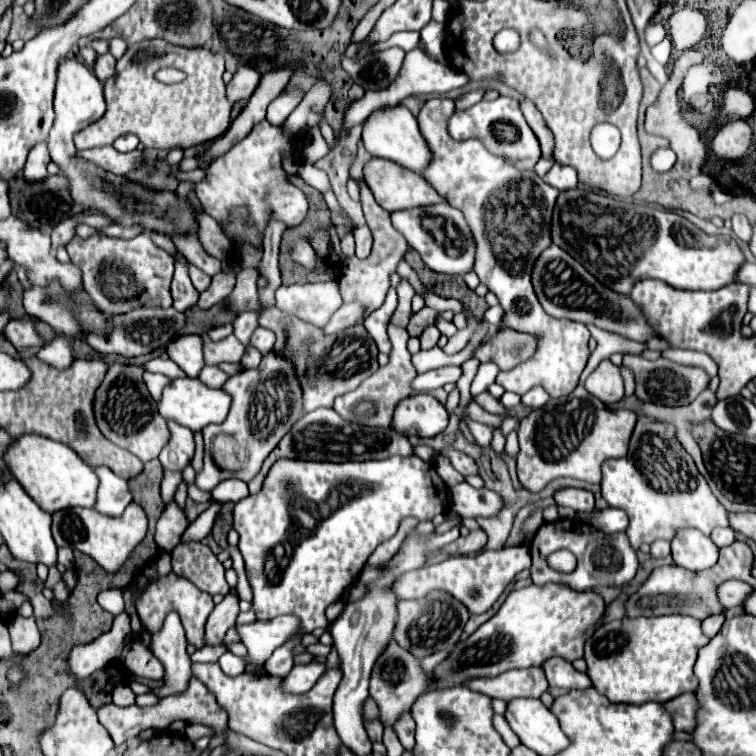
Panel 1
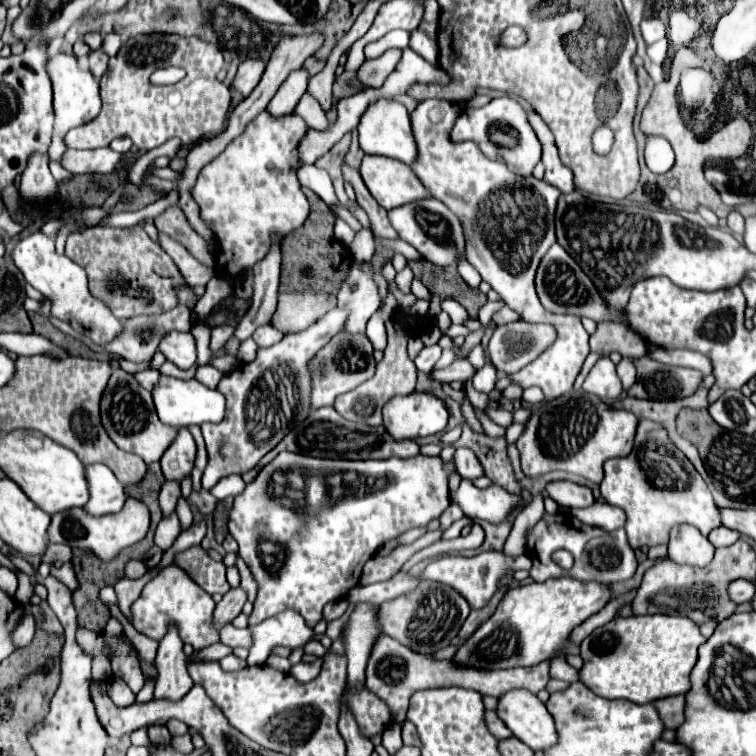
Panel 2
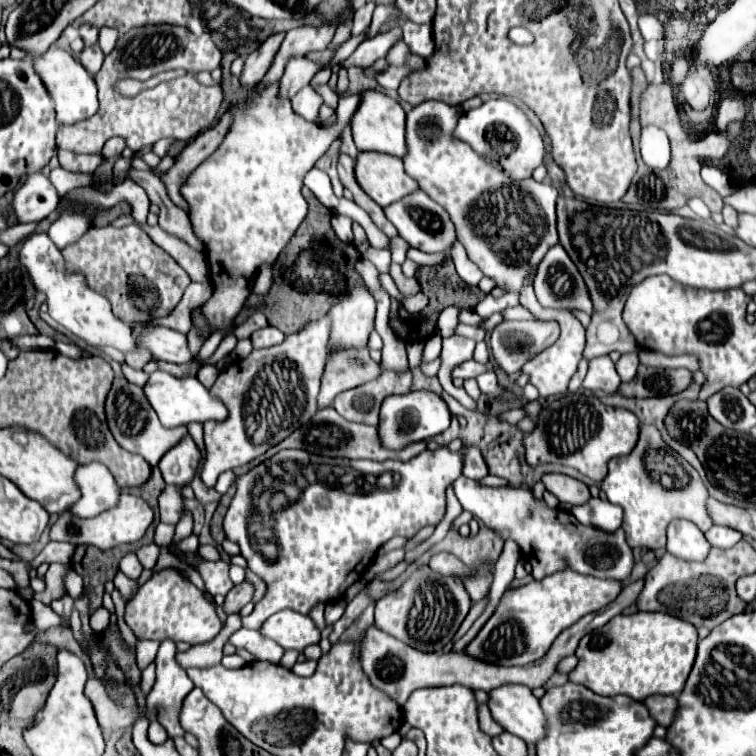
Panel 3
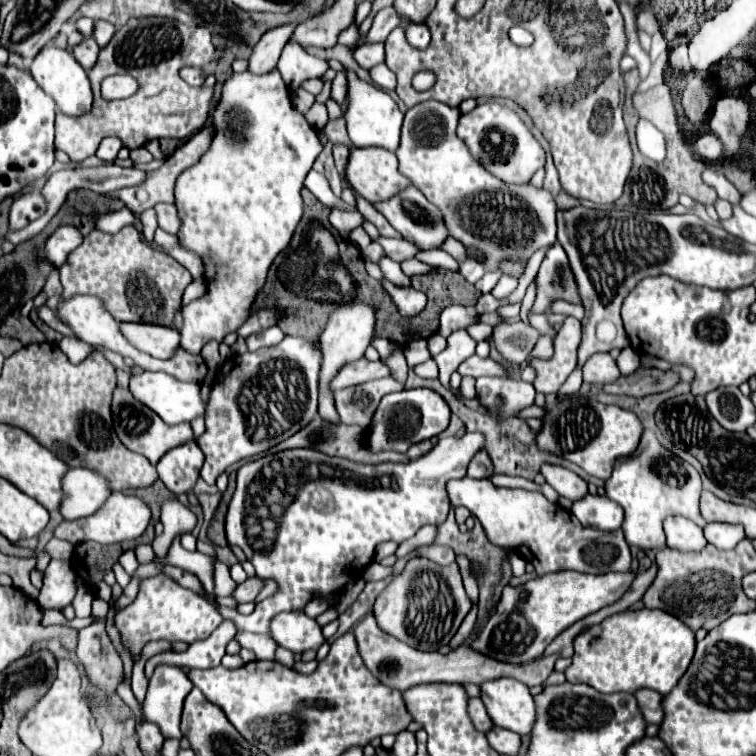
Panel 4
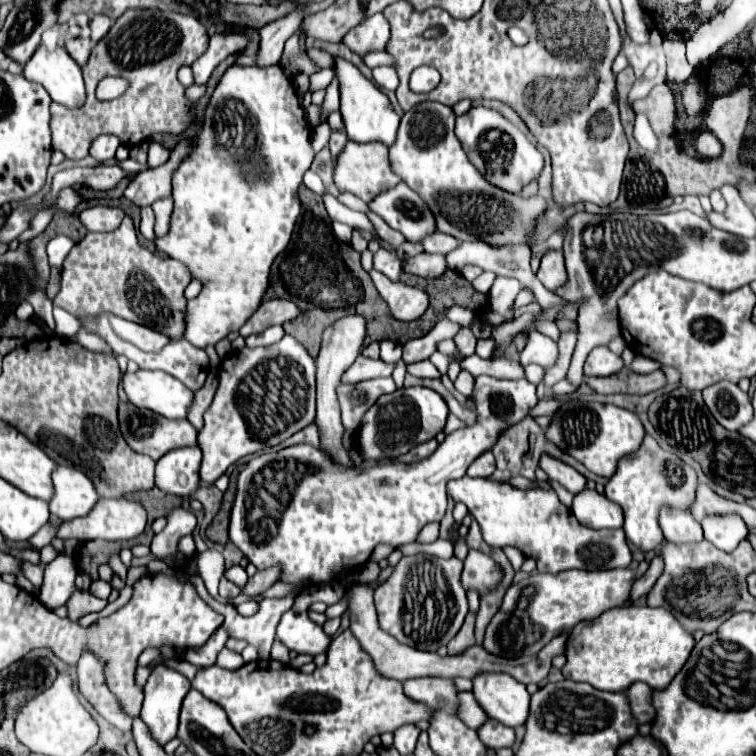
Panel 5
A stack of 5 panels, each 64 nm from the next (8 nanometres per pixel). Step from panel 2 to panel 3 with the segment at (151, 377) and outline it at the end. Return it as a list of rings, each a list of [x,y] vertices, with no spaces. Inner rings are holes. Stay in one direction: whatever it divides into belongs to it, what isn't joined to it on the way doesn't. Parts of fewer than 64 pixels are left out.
[[[122,364],[120,368],[122,368],[122,372],[124,372],[124,376],[126,376],[128,382],[138,384],[138,386],[144,386],[144,384],[146,384],[146,380],[148,380],[148,374],[146,374],[146,372],[142,372],[142,370],[134,370],[134,368],[130,368],[128,364]]]

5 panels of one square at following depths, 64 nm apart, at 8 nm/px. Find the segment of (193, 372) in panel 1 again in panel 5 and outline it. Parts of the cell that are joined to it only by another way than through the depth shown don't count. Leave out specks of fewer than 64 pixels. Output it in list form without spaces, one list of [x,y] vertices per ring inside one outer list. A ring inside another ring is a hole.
[[[106,314],[106,316],[110,320],[110,324],[112,324],[112,330],[122,340],[138,346],[144,352],[156,352],[156,350],[160,350],[162,346],[166,346],[170,342],[164,334],[154,332],[154,330],[150,330],[146,326],[140,326],[136,322],[128,322],[128,320],[118,318],[118,316],[112,316],[112,314]]]

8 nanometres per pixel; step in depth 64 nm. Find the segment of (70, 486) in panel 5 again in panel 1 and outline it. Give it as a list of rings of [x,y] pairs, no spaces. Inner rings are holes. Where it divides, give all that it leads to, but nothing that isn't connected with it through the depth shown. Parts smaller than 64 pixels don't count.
[[[96,466],[94,472],[100,480],[94,510],[100,514],[106,514],[106,516],[120,516],[124,512],[124,508],[132,502],[128,482],[104,466]]]

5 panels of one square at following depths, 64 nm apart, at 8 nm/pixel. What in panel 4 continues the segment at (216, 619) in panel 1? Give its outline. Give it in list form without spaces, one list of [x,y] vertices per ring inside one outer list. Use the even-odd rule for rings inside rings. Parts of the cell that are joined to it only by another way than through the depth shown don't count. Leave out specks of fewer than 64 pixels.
[[[258,576],[248,578],[246,582],[238,584],[238,588],[236,588],[236,592],[234,592],[234,598],[238,600],[238,604],[240,604],[240,602],[252,602],[262,588],[264,588],[264,580],[262,580],[262,578],[258,578]]]

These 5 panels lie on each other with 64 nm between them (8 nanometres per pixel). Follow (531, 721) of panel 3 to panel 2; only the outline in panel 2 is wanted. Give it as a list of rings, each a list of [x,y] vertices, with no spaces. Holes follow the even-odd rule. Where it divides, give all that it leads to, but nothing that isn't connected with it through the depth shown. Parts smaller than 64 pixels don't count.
[[[514,688],[498,696],[496,714],[532,750],[544,750],[556,742],[554,718],[548,714],[544,704],[528,690]]]

